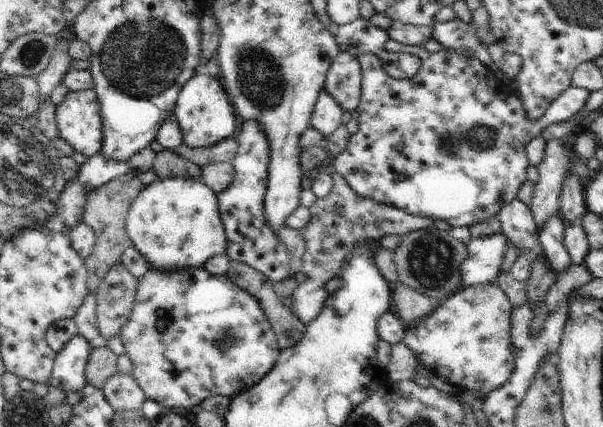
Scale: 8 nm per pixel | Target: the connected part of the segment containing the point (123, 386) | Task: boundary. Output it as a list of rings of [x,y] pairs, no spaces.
[[[118,372],[113,377],[109,377],[102,391],[105,400],[114,411],[140,410],[146,401],[144,392],[134,377],[124,373]]]

